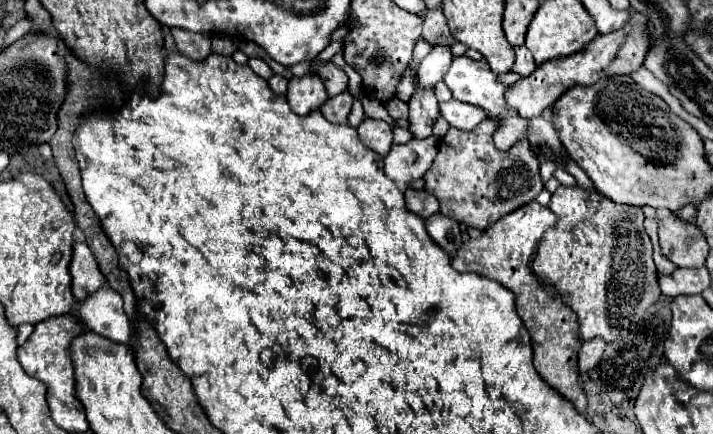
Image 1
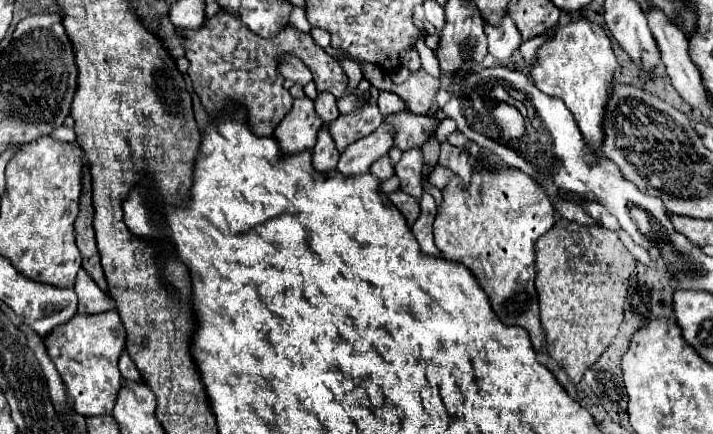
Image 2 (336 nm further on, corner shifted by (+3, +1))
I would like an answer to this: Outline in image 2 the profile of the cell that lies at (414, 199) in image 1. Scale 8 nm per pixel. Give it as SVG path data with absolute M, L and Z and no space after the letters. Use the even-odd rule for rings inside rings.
M399 189L399 191L391 193L389 199L403 213L403 217L407 219L407 225L411 225L417 219L417 215L419 215L419 201L413 199L413 195L407 195L405 191Z

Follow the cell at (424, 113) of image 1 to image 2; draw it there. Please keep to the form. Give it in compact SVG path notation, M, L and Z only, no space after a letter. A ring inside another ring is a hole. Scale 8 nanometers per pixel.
M409 149L403 153L401 161L395 165L395 175L401 179L401 189L413 197L421 197L421 167L423 167L423 151Z

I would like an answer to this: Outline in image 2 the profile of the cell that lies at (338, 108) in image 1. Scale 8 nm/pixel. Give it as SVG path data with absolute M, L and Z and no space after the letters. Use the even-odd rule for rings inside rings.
M329 123L321 127L317 135L317 143L313 147L313 167L317 171L331 171L337 167L339 151L333 143L333 137L329 135Z

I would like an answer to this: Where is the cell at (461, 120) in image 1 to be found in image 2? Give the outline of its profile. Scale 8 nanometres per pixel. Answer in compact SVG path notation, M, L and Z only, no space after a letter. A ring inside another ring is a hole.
M403 111L397 115L387 115L385 117L389 123L393 123L393 127L397 127L397 137L395 137L395 145L401 151L413 149L413 147L421 147L425 143L427 137L431 137L437 127L439 127L439 117L431 117L431 115L415 115L411 111Z

